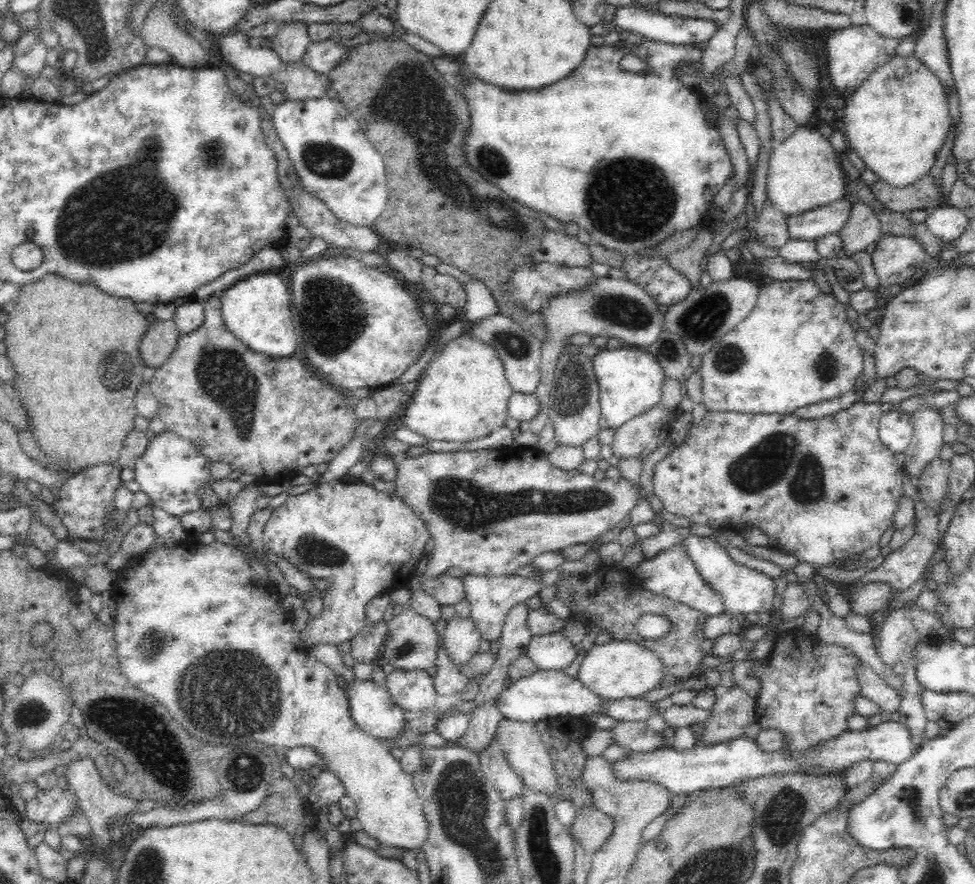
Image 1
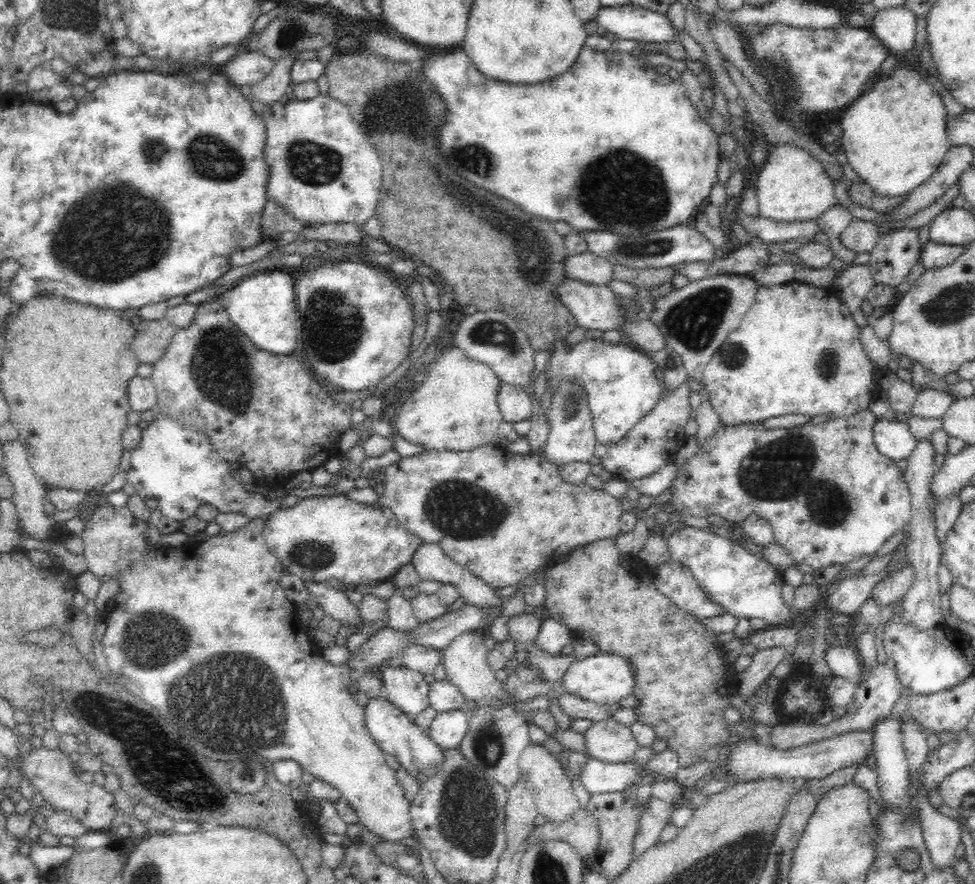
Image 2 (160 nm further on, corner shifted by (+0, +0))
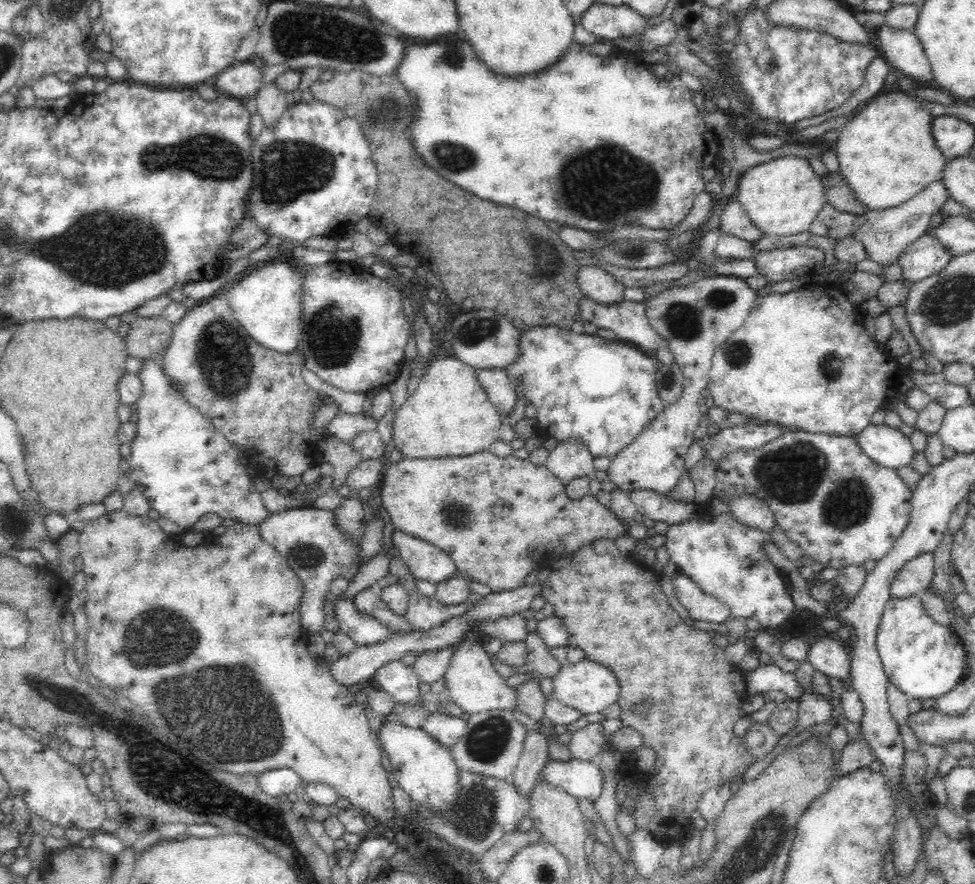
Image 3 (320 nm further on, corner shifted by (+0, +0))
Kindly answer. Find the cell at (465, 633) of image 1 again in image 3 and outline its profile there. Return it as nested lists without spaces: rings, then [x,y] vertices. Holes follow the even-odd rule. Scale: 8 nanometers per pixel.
[[[463,641],[453,652],[443,678],[447,686],[447,697],[470,716],[494,710],[516,710],[517,692],[508,686],[505,678],[494,671],[490,656],[484,646],[476,641]]]

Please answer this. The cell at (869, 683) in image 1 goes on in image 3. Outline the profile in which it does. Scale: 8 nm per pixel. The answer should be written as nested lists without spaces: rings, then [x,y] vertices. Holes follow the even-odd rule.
[[[817,636],[808,648],[806,661],[815,671],[826,676],[842,679],[851,674],[850,657],[842,644],[830,637]]]

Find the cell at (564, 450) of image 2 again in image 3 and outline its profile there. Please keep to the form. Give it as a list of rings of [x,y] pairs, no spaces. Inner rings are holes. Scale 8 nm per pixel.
[[[570,439],[559,442],[554,450],[550,450],[545,465],[566,486],[577,478],[593,477],[592,460],[592,455],[580,441]]]

